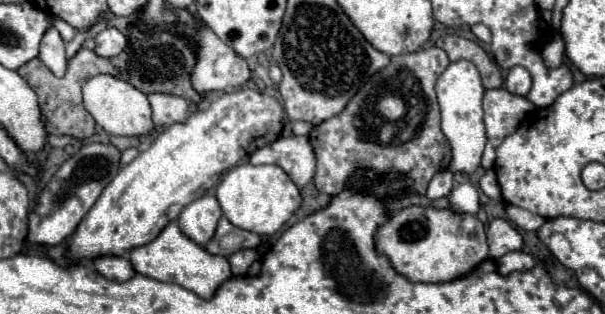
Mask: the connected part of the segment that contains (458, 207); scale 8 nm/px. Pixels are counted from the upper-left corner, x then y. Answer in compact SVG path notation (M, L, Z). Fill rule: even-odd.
M469 183L455 185L453 191L449 193L449 199L451 199L451 209L459 213L477 213L479 211L479 193Z

